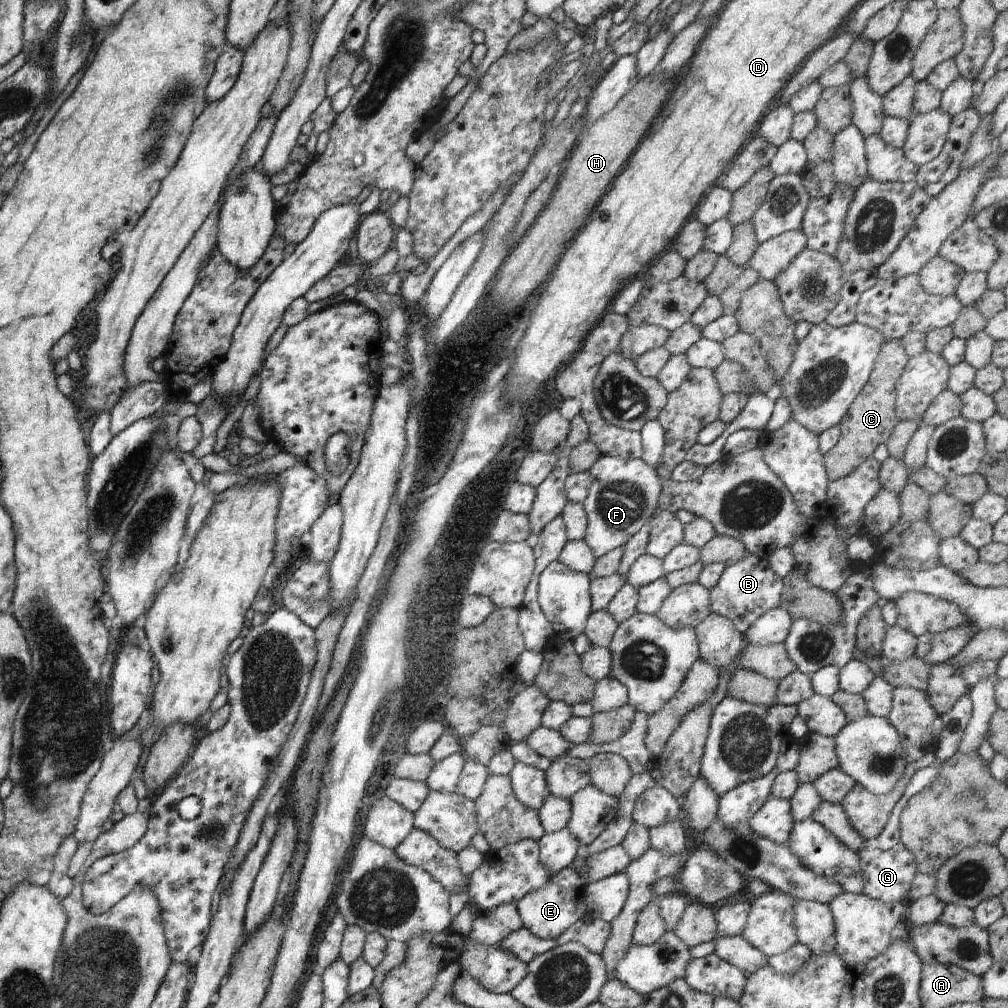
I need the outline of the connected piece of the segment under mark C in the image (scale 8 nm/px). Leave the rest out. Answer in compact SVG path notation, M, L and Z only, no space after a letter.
M900 339L886 341L882 344L874 370L870 374L870 380L862 388L852 406L849 414L842 421L843 433L838 440L838 444L824 455L826 474L830 481L852 474L866 458L873 457L878 446L885 444L892 435L892 430L899 422L895 412L895 391L896 386L910 362L904 346Z

